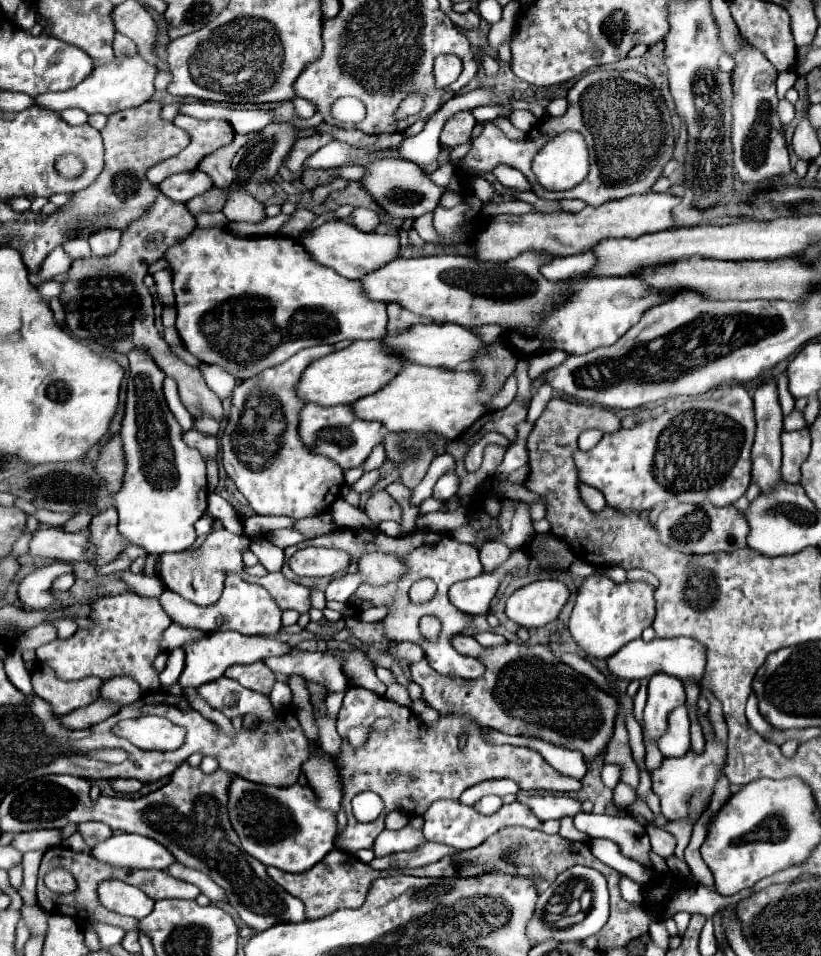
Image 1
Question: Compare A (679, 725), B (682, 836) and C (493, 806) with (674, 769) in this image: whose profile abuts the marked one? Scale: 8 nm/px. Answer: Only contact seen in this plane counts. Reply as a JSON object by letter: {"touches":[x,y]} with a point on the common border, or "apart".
{"A":{"touches":[677,756]},"B":{"touches":[680,821]},"C":"apart"}

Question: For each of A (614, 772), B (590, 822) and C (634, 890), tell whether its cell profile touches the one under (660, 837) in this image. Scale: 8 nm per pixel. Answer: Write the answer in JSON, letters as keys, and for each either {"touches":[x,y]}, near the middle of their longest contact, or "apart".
{"A":"apart","B":{"touches":[648,837]},"C":"apart"}

